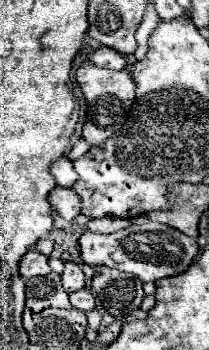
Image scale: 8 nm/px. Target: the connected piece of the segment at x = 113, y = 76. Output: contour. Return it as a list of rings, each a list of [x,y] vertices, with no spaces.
[[[84,62],[78,70],[76,70],[76,80],[82,88],[82,94],[88,102],[88,110],[86,110],[86,122],[82,126],[82,138],[90,144],[90,146],[100,146],[104,144],[104,140],[116,132],[122,130],[122,116],[130,110],[132,102],[134,102],[134,90],[136,84],[132,82],[132,74],[130,68],[124,68],[120,72],[112,72],[112,70],[104,70],[94,66],[92,62]]]

